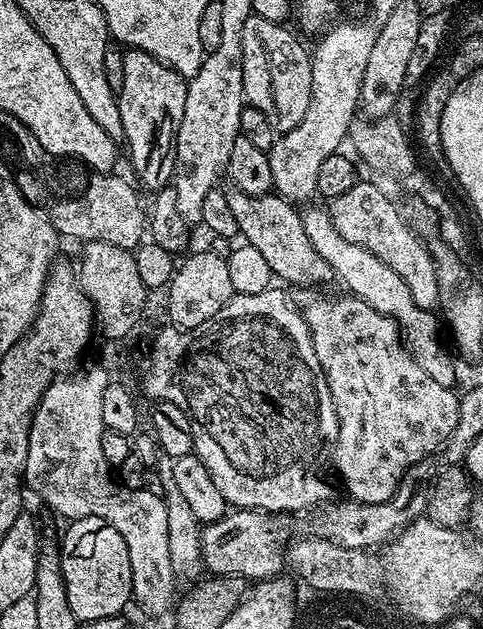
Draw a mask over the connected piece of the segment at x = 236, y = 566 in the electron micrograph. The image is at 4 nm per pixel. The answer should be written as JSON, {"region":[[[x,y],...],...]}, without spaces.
{"region":[[[256,509],[240,510],[237,525],[230,519],[208,522],[201,531],[201,560],[210,574],[239,577],[250,582],[276,578],[283,569],[283,542],[286,540],[285,517]]]}

